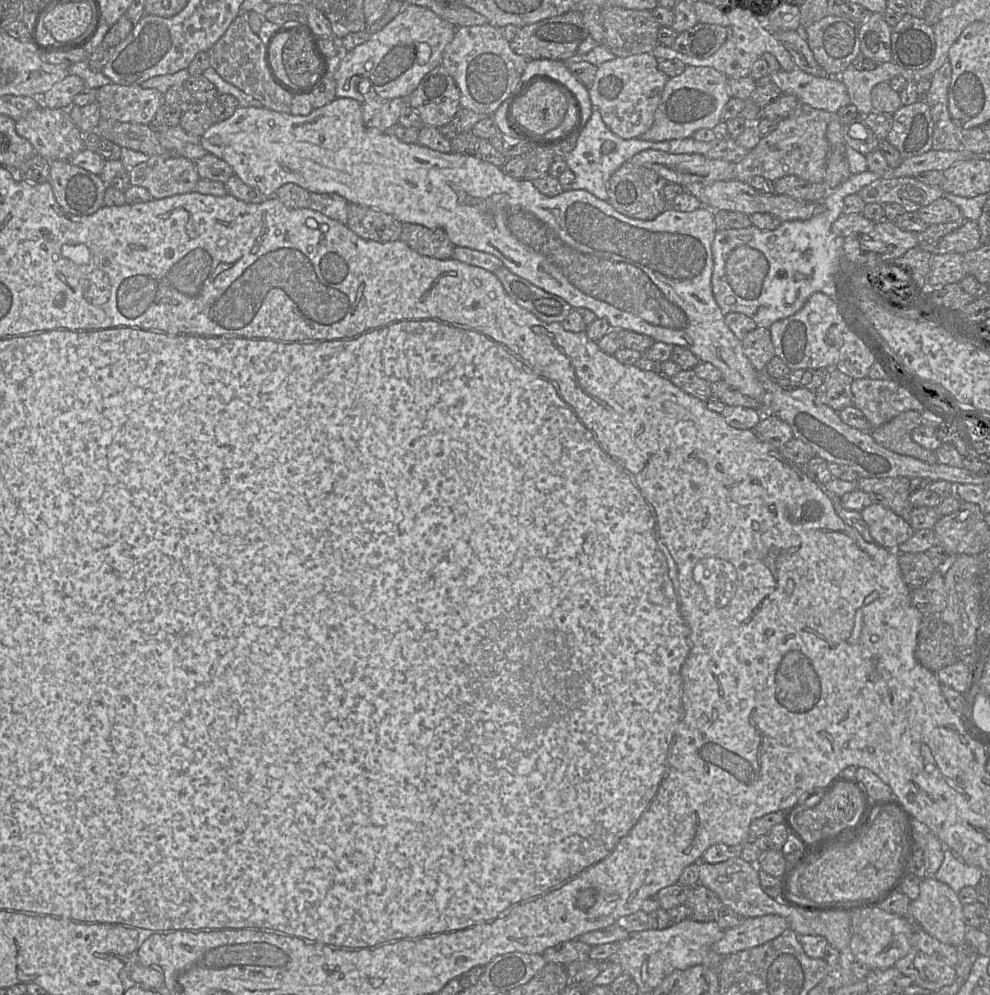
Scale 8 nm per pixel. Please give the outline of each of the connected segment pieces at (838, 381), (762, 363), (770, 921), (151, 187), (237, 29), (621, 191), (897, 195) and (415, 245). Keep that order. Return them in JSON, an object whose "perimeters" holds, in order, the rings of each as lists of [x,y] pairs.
{"perimeters":[[[[831,368],[824,383],[815,390],[815,394],[822,403],[839,412],[853,405],[852,381],[850,376]]],[[[756,327],[750,331],[741,341],[744,354],[758,372],[764,372],[767,363],[775,356],[775,348],[772,344],[769,328]]],[[[779,915],[743,919],[736,927],[724,931],[715,943],[715,951],[723,956],[760,946],[775,939],[789,928],[788,921]]],[[[157,155],[130,168],[130,184],[148,190],[153,199],[194,191],[200,179],[195,161],[178,155]]],[[[239,14],[207,53],[210,66],[226,82],[260,101],[266,109],[291,114],[293,95],[275,83],[269,75],[264,62],[264,43],[259,35],[252,31],[245,15]]],[[[630,161],[620,166],[608,181],[608,203],[619,213],[643,221],[649,221],[664,212],[667,201],[663,197],[666,180],[654,171],[637,166]]],[[[884,175],[864,186],[857,194],[868,203],[900,204],[906,212],[918,211],[931,202],[943,197],[939,186],[930,186],[915,177]]],[[[403,223],[400,240],[420,255],[446,260],[452,258],[455,246],[442,229],[429,229]]]]}

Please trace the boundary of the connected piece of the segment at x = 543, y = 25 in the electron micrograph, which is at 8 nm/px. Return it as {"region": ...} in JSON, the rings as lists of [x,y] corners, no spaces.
{"region":[[[571,9],[561,15],[518,28],[517,34],[509,44],[516,54],[525,57],[527,60],[546,58],[563,61],[575,57],[578,46],[588,35],[580,9]]]}

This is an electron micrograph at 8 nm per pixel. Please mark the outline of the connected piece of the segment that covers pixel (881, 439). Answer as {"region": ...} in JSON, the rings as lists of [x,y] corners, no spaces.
{"region":[[[905,411],[887,423],[871,430],[874,440],[895,453],[911,456],[928,464],[937,463],[934,452],[927,450],[912,439],[912,431],[921,425],[921,413]]]}

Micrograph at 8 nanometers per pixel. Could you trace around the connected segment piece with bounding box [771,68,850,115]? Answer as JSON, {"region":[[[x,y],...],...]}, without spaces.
{"region":[[[798,68],[771,72],[771,77],[783,94],[793,95],[799,103],[833,115],[840,107],[850,103],[847,89],[839,77],[816,77]]]}

